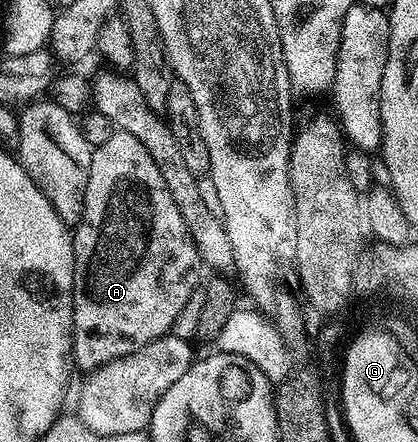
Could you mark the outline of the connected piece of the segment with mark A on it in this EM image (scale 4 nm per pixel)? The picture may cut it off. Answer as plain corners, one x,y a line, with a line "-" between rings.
114,131
111,137
93,148
92,163
90,164
90,174
88,183
82,199
82,217
77,225
73,226
72,236
74,238
74,291
70,295
70,324
72,326
72,361
79,365
83,371
99,369
102,365
107,365
110,361
116,361
121,357
126,357
130,353
136,352
140,347
144,347
150,341
155,341
170,333
172,323
176,315
180,315
184,303
199,288
198,269
200,262
198,252
190,238
190,232
184,227
184,219
180,219
180,211
168,195
168,187
164,187
164,179
160,175
160,167
148,155
144,143
136,139
136,135

